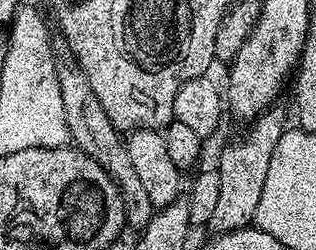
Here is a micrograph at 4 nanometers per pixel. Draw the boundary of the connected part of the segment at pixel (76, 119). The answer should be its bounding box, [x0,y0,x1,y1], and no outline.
[56,60,154,232]

